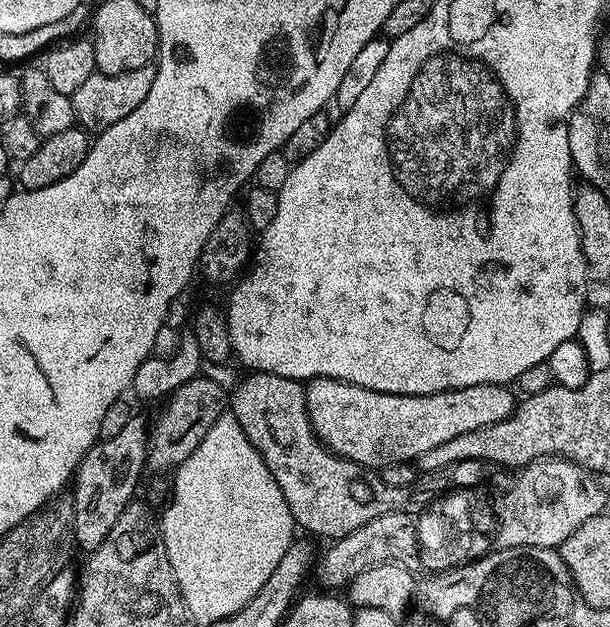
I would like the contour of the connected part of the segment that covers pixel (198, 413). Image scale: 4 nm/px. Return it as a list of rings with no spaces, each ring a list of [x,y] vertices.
[[[199,375],[192,381],[185,382],[173,392],[165,402],[162,417],[148,433],[146,448],[146,466],[154,471],[172,471],[192,455],[204,436],[224,414],[222,407],[223,387],[216,381]]]

